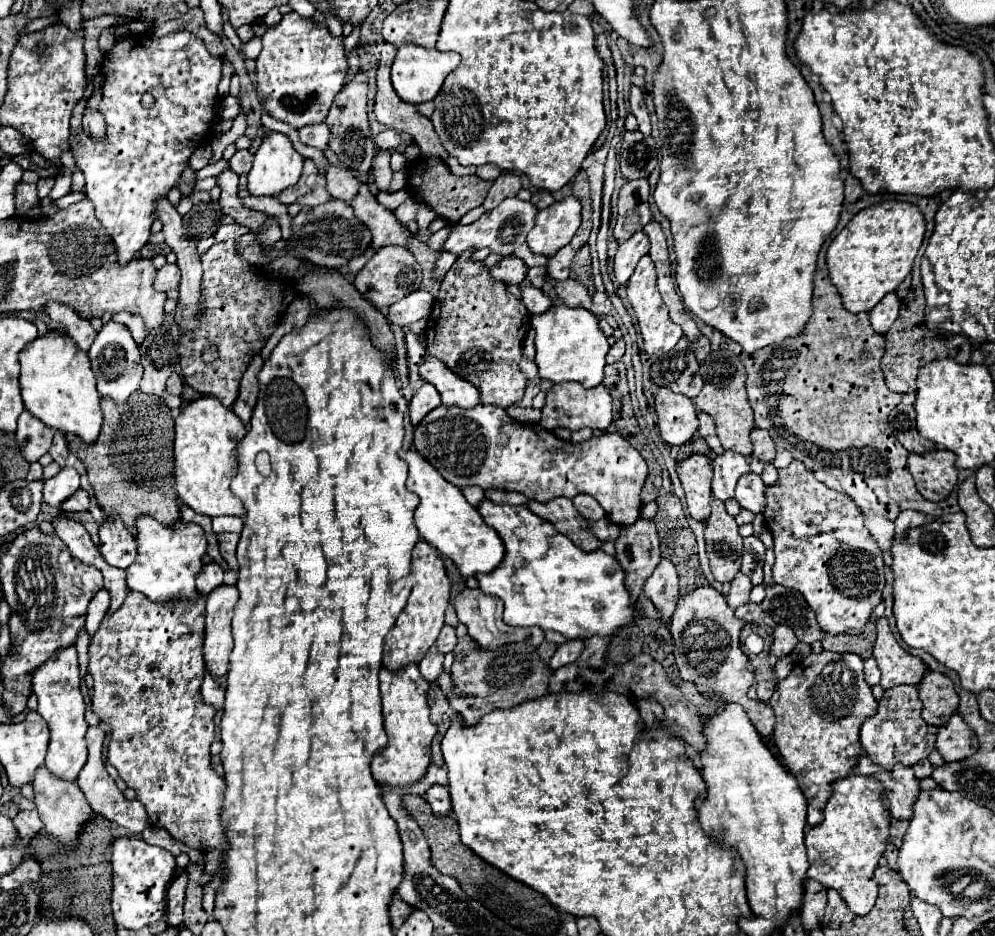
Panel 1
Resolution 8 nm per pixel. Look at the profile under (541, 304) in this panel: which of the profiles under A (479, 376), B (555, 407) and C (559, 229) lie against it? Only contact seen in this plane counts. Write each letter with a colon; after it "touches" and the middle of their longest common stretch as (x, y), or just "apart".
A: touches (525, 307)
B: apart
C: apart

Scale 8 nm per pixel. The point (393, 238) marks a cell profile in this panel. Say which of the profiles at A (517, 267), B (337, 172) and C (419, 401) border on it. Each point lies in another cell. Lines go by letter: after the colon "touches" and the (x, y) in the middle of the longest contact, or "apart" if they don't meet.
A: apart
B: touches (357, 194)
C: apart

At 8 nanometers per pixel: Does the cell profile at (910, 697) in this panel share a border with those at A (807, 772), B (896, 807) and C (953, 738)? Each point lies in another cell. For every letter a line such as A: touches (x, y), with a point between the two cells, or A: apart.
A: touches (863, 724)
B: touches (883, 768)
C: touches (935, 739)

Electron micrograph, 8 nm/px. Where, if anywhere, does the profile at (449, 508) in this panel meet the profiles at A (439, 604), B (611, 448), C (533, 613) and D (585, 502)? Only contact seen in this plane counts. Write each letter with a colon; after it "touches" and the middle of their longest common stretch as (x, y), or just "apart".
A: touches (432, 546)
B: touches (435, 468)
C: touches (500, 540)
D: apart

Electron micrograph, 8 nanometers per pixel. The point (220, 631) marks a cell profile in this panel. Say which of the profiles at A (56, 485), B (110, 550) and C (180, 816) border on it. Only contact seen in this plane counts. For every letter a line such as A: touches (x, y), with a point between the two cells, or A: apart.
A: apart
B: apart
C: touches (204, 633)

